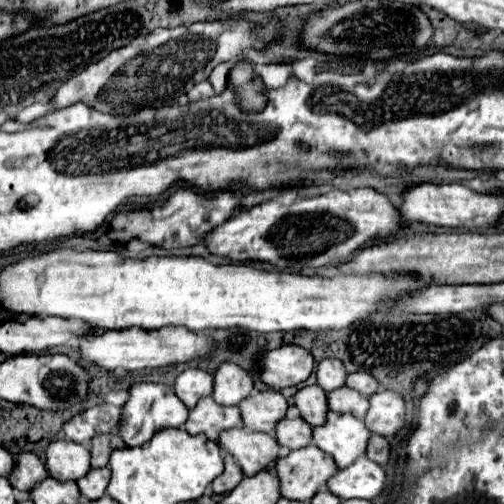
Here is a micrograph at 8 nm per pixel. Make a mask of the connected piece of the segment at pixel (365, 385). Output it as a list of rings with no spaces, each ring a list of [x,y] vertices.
[[[352,373],[352,375],[348,375],[346,385],[348,385],[350,389],[356,389],[358,393],[362,393],[364,397],[374,395],[374,393],[378,391],[378,387],[380,387],[378,379],[372,377],[370,373]]]

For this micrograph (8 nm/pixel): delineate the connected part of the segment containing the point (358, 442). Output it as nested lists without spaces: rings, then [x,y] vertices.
[[[328,413],[326,425],[314,427],[312,443],[322,451],[330,453],[340,469],[352,465],[358,457],[366,455],[368,439],[372,433],[364,425],[364,421],[356,419],[348,413]]]

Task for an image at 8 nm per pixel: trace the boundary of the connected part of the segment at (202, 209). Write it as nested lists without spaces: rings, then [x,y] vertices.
[[[180,187],[164,205],[156,205],[152,209],[124,209],[118,213],[112,223],[108,237],[114,241],[130,241],[138,237],[156,247],[174,249],[174,247],[190,247],[200,241],[204,233],[222,225],[236,207],[240,205],[240,195],[232,191],[220,191],[214,197],[206,197],[196,193],[192,187]]]

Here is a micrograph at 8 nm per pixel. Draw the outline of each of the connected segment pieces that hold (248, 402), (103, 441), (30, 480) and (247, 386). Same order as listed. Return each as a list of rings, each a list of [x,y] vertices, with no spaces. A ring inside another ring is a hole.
[[[256,391],[238,407],[242,411],[246,431],[262,431],[274,435],[278,421],[286,417],[288,401],[280,391]]]
[[[118,435],[94,437],[94,441],[92,441],[92,467],[106,467],[110,461],[110,453],[120,447],[124,447],[124,443]]]
[[[22,453],[18,455],[18,469],[14,469],[8,479],[14,489],[28,493],[34,489],[34,485],[38,485],[38,481],[44,481],[46,477],[48,473],[44,461],[40,461],[34,453]]]
[[[222,363],[214,373],[214,401],[220,405],[238,405],[254,389],[254,377],[250,371],[236,363]]]

